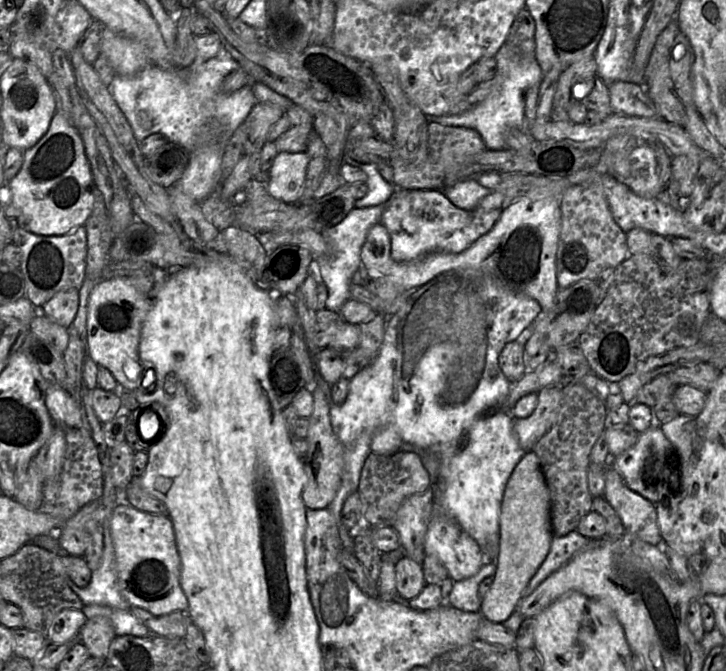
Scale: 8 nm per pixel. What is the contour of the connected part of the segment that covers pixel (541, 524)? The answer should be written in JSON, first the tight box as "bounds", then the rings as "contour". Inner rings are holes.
{"bounds":[481,451,553,623],"contour":[[[529,451],[514,469],[502,499],[497,570],[493,584],[481,602],[483,618],[503,623],[516,611],[529,581],[549,553],[553,536],[549,489],[537,455]]]}

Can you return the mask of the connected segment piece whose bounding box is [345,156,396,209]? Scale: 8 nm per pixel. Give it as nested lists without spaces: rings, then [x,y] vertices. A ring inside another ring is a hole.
[[[345,157],[346,161],[351,161],[351,165],[360,167],[367,175],[366,185],[368,192],[362,199],[356,200],[355,208],[366,208],[385,204],[395,193],[396,187],[387,182],[380,174],[377,164],[361,163],[351,157]]]

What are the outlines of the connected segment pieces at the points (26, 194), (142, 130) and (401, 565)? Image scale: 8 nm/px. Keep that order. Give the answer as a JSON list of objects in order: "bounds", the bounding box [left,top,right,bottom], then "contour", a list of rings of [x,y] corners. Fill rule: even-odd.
[{"bounds":[9,111,95,236],"contour":[[[57,111],[43,137],[33,147],[23,151],[23,164],[9,182],[9,189],[12,202],[21,213],[16,220],[17,226],[29,232],[43,236],[62,236],[84,226],[95,202],[93,175],[82,139],[63,114]]]},{"bounds":[110,55,257,150],"contour":[[[218,55],[207,61],[197,61],[196,56],[191,66],[180,70],[149,64],[132,76],[116,74],[110,90],[137,142],[160,133],[169,141],[192,150],[202,135],[210,135],[205,125],[209,119],[213,117],[229,134],[233,134],[257,102],[252,83],[232,93],[221,91],[223,79],[239,68],[239,63],[226,55]]]},{"bounds":[395,557,427,604],"contour":[[[405,557],[396,563],[395,575],[398,595],[408,604],[427,585],[423,566],[409,557]]]}]

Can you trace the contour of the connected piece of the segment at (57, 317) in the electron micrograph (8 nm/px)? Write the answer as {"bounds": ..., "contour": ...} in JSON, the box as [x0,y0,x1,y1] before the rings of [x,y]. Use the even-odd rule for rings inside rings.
{"bounds":[42,288,79,328],"contour":[[[70,288],[57,292],[42,306],[42,312],[65,328],[69,328],[79,308],[79,290]]]}

